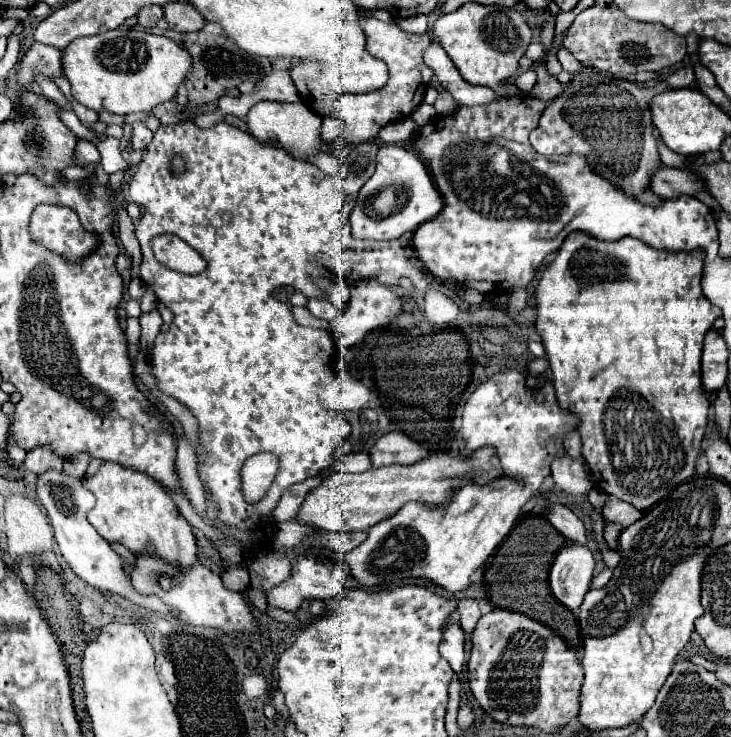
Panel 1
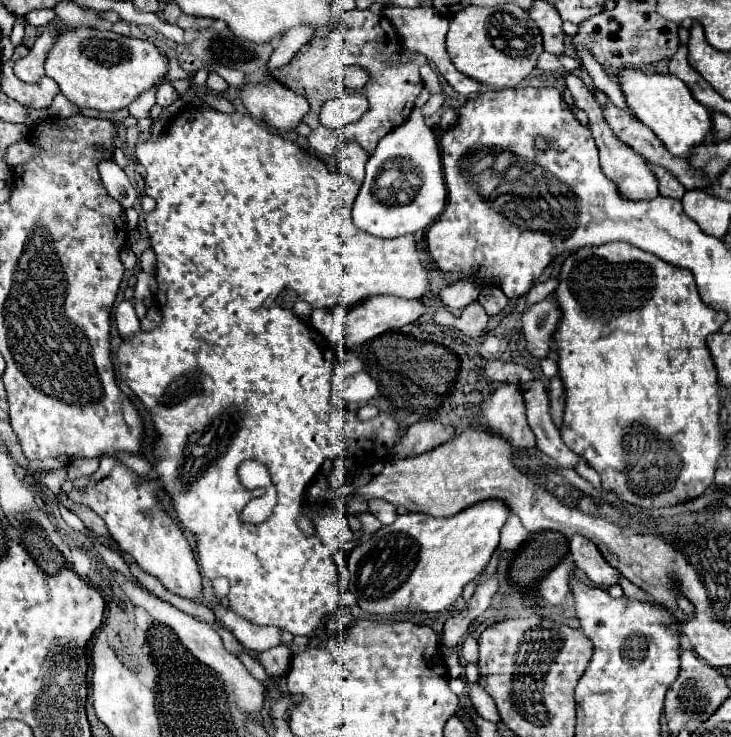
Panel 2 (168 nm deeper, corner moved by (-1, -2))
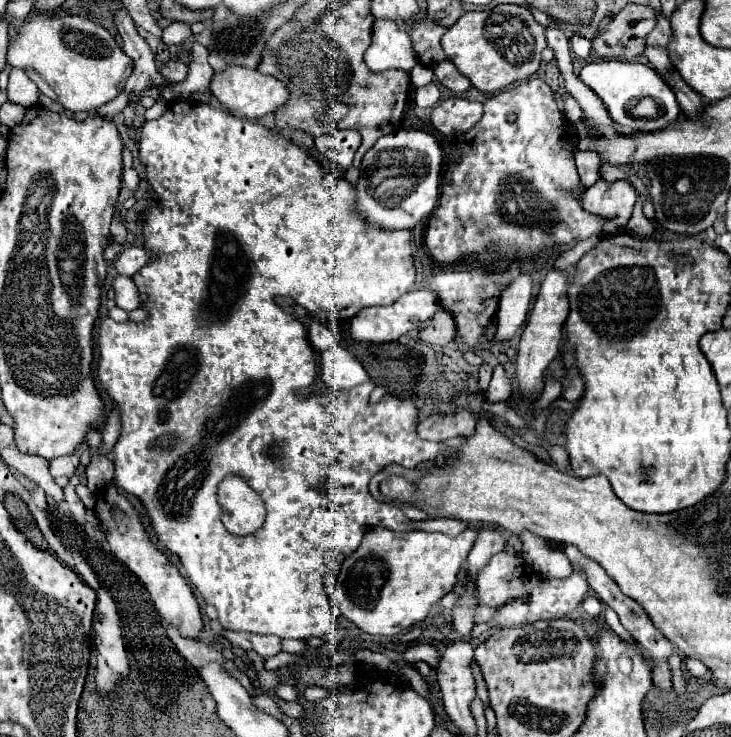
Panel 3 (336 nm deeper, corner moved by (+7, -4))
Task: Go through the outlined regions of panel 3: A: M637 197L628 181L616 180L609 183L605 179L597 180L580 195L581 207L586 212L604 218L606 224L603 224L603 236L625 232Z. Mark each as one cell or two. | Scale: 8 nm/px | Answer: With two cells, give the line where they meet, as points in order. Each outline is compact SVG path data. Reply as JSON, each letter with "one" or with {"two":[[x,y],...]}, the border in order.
{"A":"one"}

